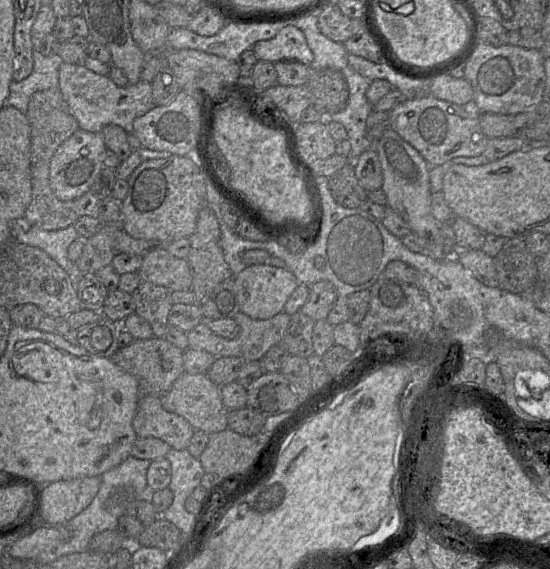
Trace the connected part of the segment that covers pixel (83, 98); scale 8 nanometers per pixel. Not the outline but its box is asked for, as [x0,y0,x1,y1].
[58,63,154,133]

